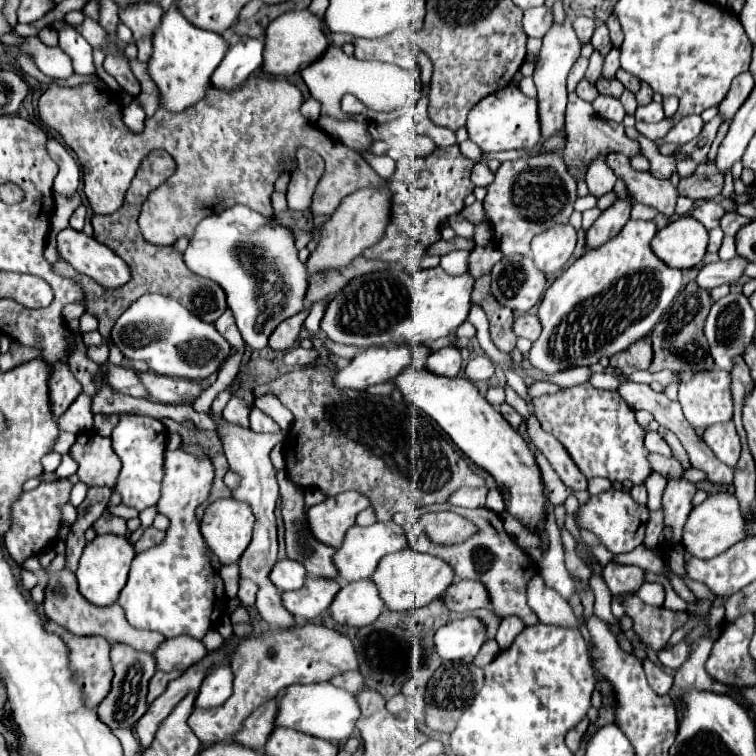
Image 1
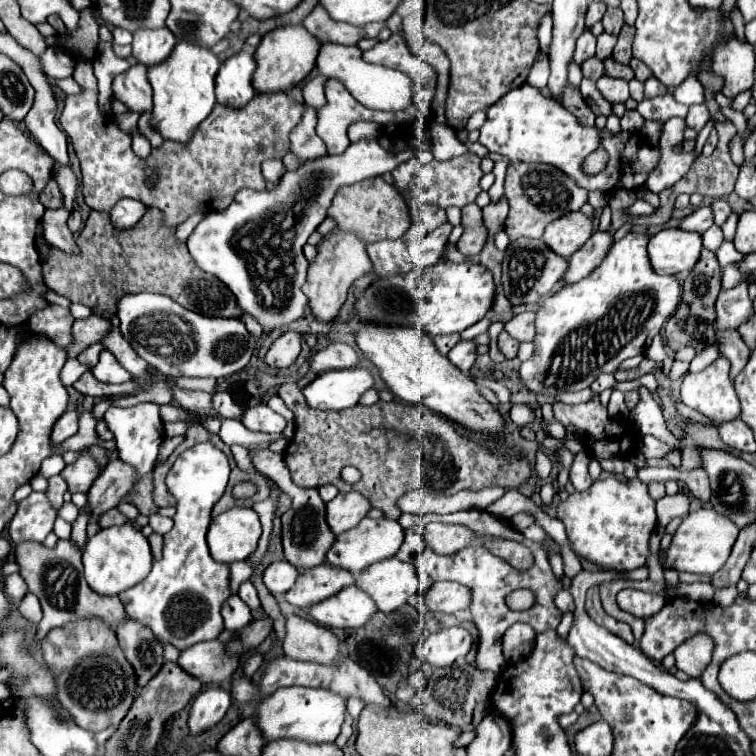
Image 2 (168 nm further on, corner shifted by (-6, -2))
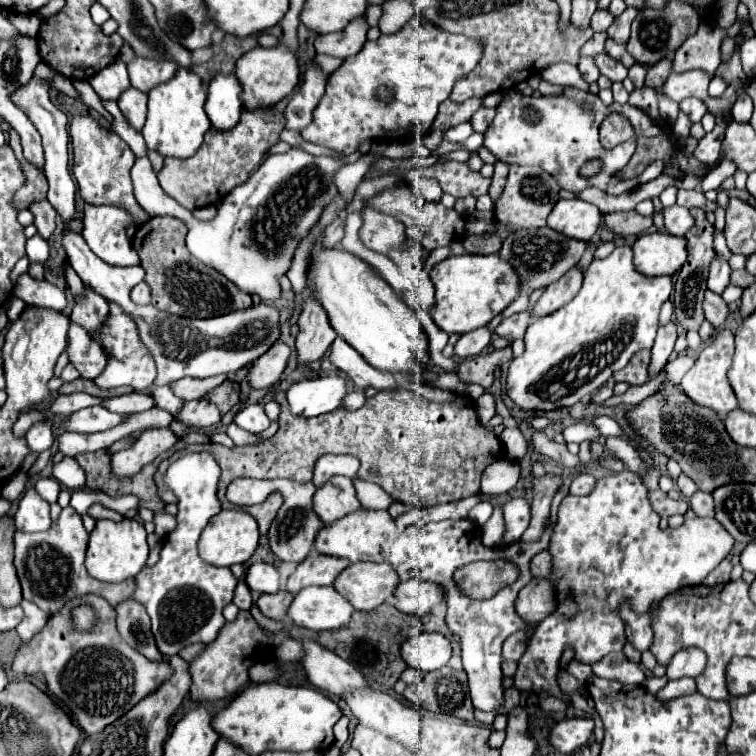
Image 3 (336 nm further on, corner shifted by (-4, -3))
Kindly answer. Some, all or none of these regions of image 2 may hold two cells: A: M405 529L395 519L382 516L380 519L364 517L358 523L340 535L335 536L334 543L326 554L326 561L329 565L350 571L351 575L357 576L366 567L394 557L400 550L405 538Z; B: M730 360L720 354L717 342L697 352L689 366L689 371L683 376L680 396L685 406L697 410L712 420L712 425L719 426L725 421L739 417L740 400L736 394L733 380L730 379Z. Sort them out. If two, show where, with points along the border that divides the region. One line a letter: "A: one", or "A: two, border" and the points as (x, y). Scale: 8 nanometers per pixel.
A: one
B: two, border (720, 355), (701, 370), (695, 372), (688, 371)

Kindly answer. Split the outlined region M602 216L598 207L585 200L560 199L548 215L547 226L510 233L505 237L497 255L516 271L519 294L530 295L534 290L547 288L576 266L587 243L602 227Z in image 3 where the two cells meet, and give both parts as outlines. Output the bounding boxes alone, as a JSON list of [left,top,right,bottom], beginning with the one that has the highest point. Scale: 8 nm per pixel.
[[547,199,603,243],[497,226,587,294]]

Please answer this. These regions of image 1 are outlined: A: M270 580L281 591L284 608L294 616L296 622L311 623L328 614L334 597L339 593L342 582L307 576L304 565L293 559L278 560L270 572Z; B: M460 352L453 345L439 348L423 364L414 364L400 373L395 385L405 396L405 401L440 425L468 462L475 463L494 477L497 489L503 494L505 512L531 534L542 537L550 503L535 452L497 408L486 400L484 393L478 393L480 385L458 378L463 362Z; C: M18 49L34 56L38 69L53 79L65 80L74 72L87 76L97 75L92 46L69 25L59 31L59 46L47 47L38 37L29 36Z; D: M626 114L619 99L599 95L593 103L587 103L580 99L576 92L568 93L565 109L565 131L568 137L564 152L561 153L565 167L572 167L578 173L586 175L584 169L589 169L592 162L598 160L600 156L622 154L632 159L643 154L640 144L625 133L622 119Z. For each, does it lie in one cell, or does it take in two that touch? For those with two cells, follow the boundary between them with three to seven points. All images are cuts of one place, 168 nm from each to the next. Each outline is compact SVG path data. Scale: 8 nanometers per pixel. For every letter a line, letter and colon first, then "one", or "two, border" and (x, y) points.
A: two, border (307, 576), (301, 587), (281, 592)
B: two, border (422, 365), (430, 372), (439, 376), (457, 376)
C: two, border (59, 45), (59, 48), (71, 61), (75, 71)
D: two, border (591, 103), (594, 111), (600, 117), (621, 124)

